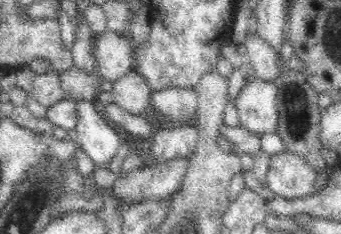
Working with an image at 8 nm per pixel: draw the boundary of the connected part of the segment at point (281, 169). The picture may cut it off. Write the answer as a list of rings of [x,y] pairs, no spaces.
[[[290,151],[271,155],[266,188],[275,196],[287,200],[314,194],[318,173],[300,156]]]

